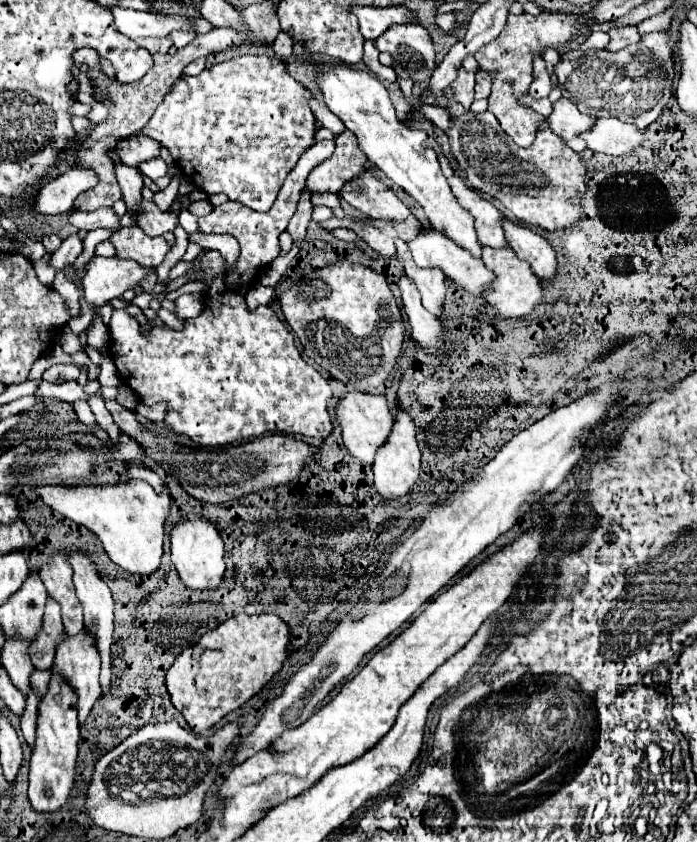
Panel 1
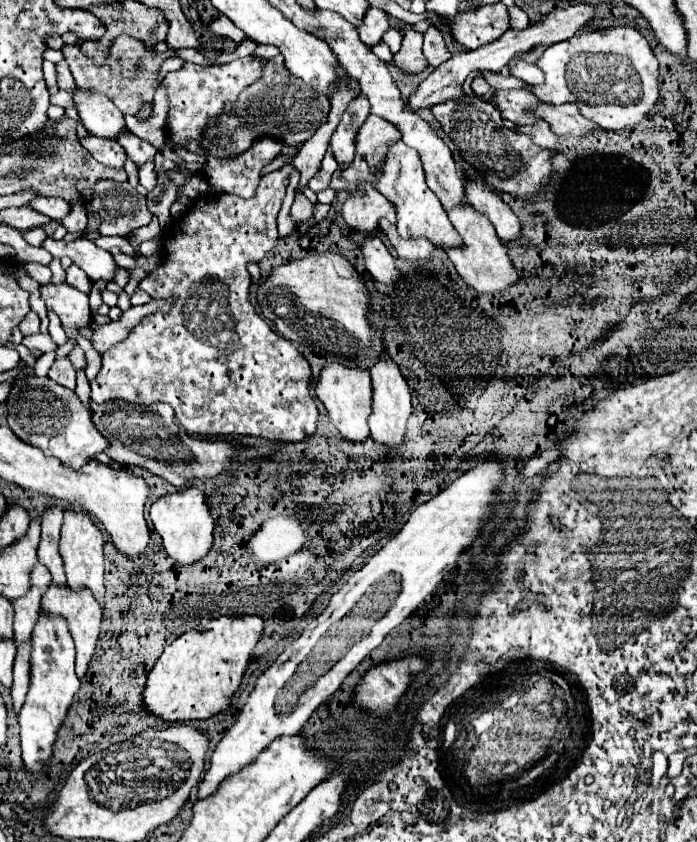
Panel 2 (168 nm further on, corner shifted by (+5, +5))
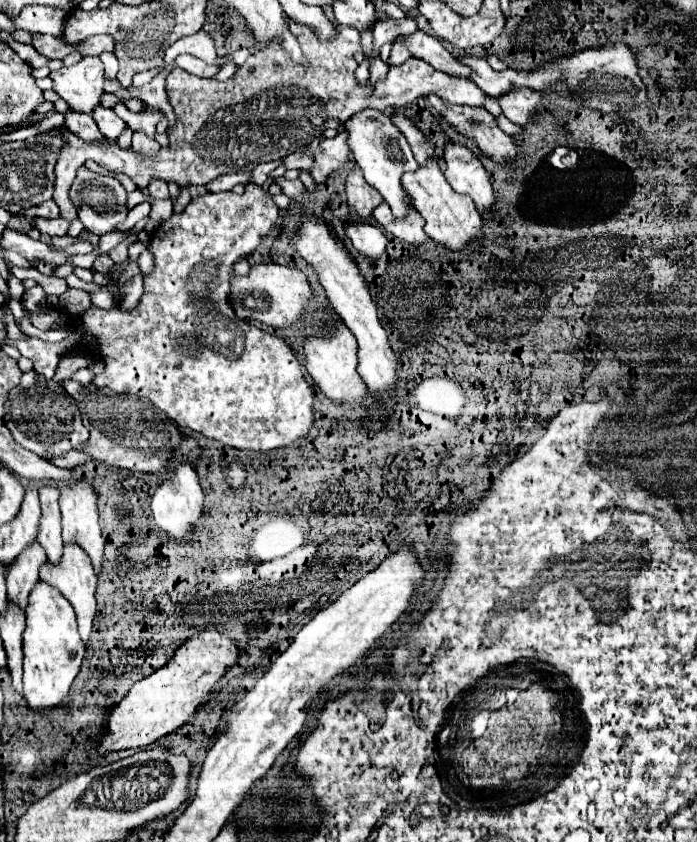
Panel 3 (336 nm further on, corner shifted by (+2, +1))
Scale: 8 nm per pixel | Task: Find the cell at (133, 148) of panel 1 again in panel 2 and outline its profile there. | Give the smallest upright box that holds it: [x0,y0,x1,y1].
[73,91,129,141]

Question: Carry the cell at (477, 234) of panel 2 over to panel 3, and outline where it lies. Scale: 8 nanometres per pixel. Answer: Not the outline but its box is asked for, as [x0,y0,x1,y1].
[402,159,482,251]

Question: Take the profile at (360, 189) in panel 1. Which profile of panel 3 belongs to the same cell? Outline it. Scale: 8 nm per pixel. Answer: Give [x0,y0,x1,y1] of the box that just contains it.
[310,133,350,183]

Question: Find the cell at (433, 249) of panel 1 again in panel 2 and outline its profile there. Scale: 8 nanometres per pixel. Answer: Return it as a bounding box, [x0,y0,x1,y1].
[375,141,463,249]

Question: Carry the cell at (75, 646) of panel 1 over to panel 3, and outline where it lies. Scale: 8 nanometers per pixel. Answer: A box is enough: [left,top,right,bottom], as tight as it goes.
[40,543,96,641]

